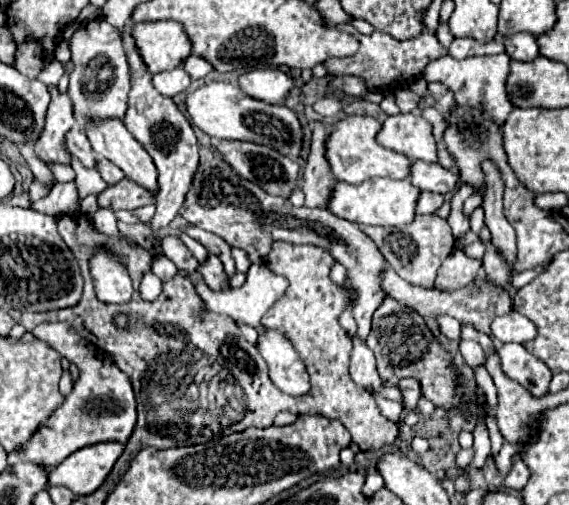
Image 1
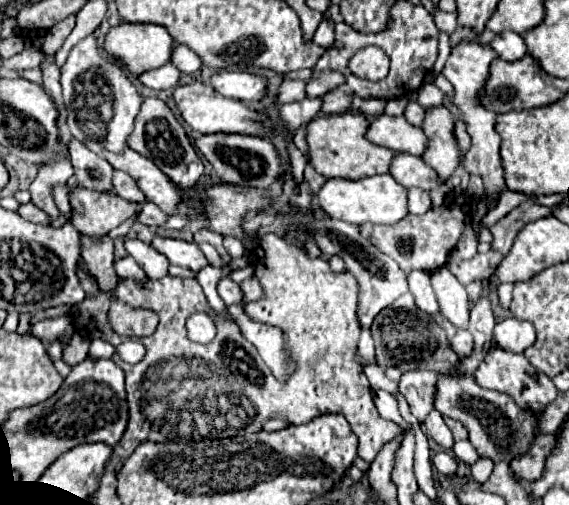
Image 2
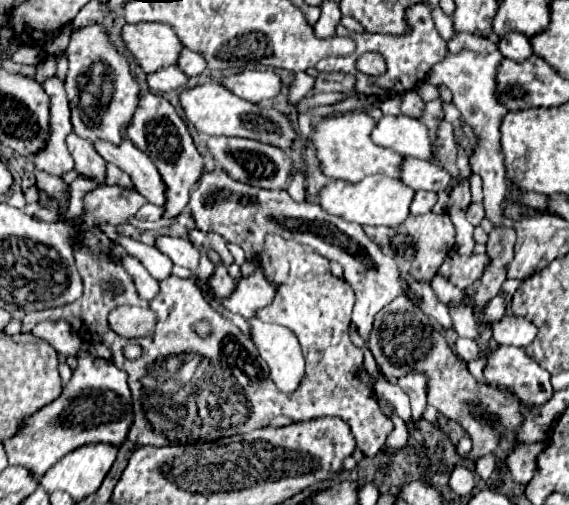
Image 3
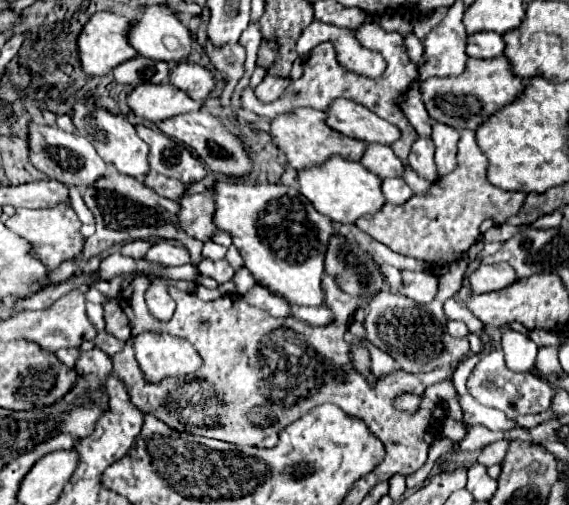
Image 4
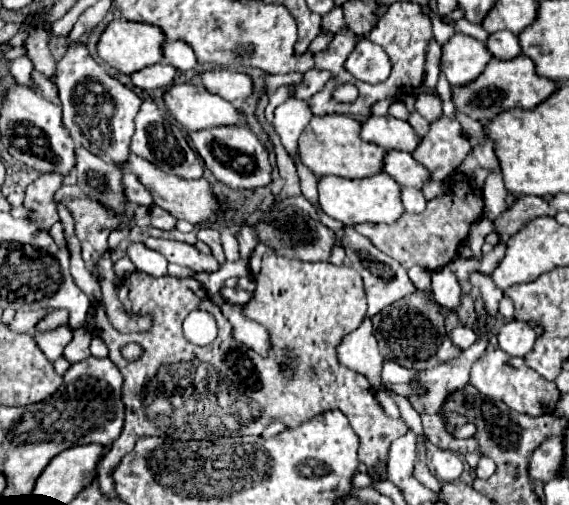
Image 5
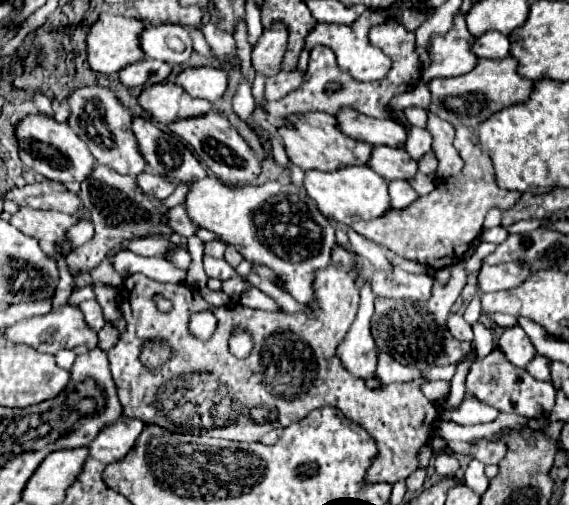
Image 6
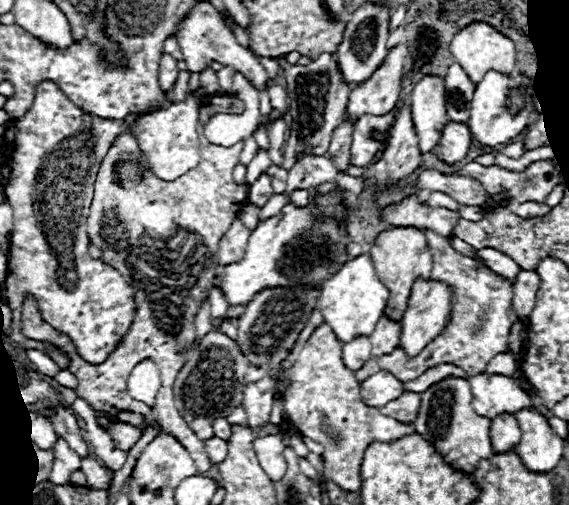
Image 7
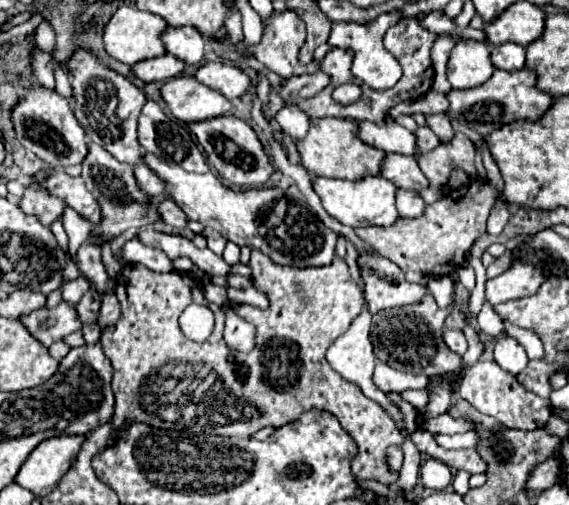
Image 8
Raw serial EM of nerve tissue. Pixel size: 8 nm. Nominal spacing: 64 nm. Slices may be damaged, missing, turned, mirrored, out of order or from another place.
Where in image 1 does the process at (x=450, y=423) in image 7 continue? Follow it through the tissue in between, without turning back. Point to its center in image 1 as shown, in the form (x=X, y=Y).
(x=542, y=83)

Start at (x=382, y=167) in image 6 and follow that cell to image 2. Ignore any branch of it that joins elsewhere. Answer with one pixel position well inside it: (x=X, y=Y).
(x=410, y=171)

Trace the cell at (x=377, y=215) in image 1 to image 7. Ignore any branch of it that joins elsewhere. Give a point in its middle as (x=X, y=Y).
(x=351, y=302)

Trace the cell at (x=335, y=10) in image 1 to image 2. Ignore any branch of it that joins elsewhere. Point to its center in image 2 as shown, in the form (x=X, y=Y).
(x=324, y=36)

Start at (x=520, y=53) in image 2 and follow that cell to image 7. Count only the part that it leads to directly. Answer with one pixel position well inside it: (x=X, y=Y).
(x=505, y=434)

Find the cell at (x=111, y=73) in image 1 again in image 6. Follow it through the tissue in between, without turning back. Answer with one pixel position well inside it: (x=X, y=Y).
(x=98, y=117)

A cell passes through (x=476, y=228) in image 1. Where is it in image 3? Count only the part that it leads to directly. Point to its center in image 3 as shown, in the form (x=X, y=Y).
(x=476, y=214)

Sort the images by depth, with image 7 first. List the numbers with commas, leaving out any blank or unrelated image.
7, 4, 6, 8, 5, 2, 3, 1

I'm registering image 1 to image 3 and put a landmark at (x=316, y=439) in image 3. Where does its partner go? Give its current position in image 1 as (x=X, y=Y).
(x=316, y=439)

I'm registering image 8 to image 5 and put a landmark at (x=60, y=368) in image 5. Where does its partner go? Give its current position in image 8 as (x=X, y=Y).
(x=54, y=356)

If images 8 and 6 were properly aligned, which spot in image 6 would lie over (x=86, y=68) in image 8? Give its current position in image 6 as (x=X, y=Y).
(x=76, y=79)

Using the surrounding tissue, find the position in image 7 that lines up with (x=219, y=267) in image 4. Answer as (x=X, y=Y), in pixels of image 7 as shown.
(x=266, y=188)

